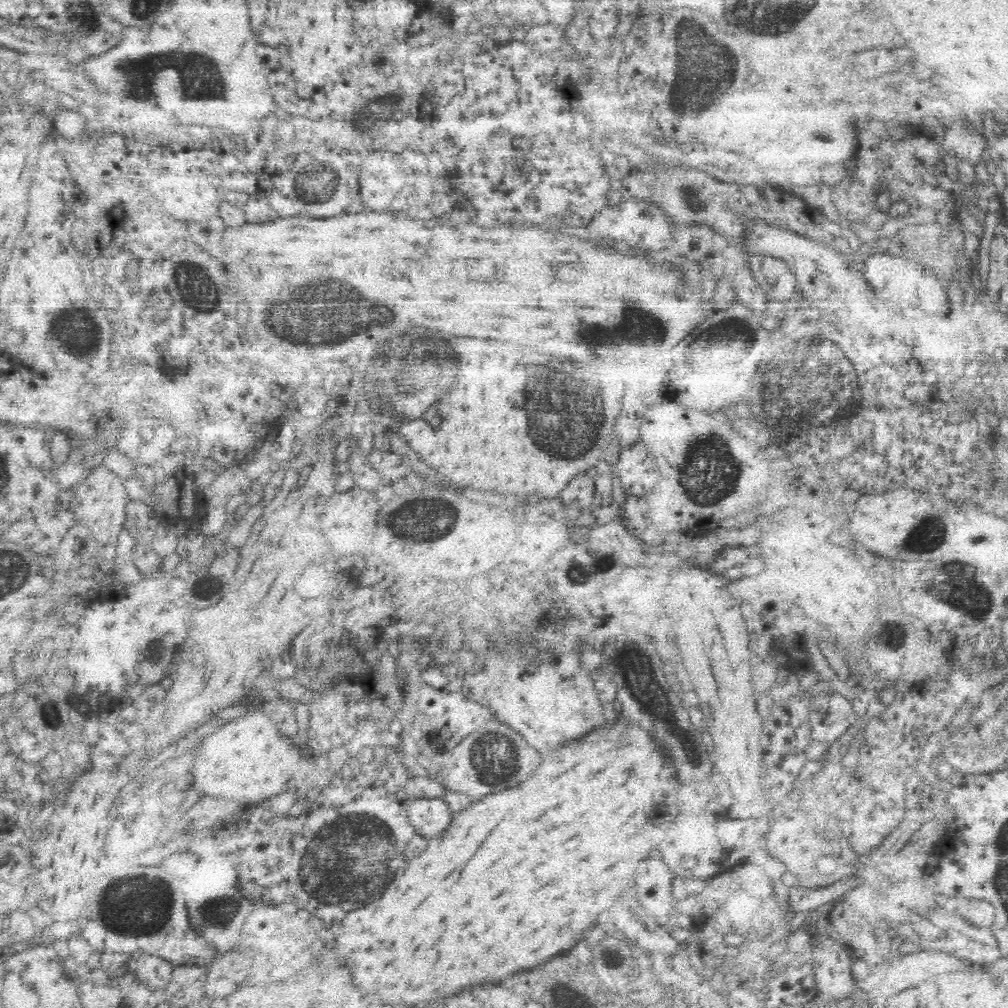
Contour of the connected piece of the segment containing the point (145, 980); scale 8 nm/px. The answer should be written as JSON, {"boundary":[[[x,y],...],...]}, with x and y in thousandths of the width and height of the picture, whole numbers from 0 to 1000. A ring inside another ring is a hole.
{"boundary":[[[133,943],[125,948],[124,962],[131,966],[138,976],[151,983],[161,983],[168,974],[172,960],[145,943]]]}

